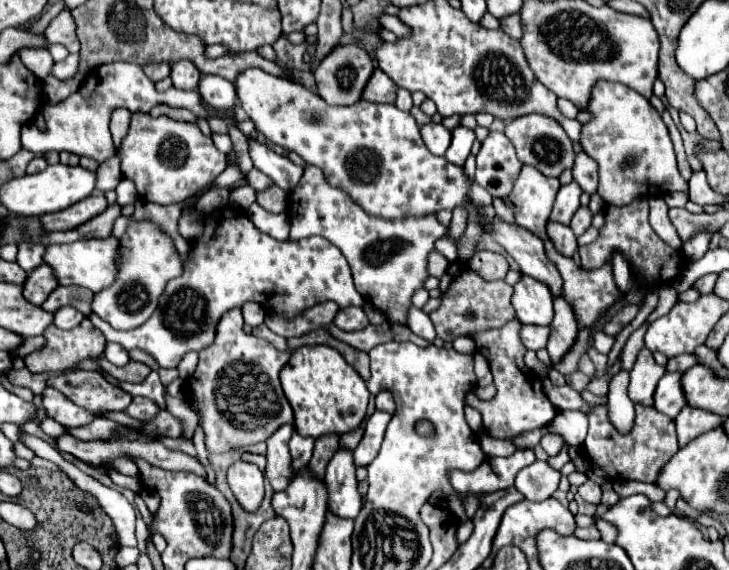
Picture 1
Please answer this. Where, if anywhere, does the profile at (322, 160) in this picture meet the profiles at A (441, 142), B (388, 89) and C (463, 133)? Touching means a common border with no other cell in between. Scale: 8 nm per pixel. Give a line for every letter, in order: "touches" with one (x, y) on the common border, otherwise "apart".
A: touches (426, 146)
B: touches (376, 102)
C: touches (451, 162)

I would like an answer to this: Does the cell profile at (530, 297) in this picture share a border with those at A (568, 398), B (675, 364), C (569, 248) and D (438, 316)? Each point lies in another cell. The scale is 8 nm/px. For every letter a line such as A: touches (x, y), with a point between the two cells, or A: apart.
A: apart
B: apart
C: apart
D: touches (512, 303)

